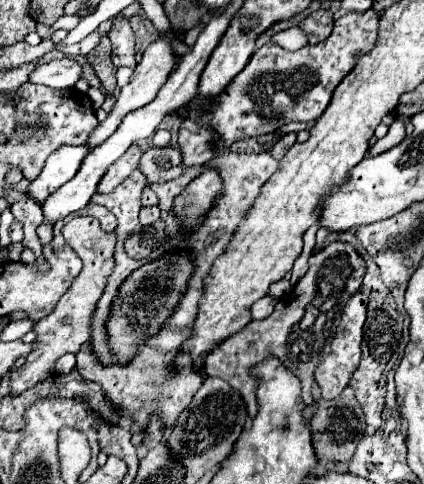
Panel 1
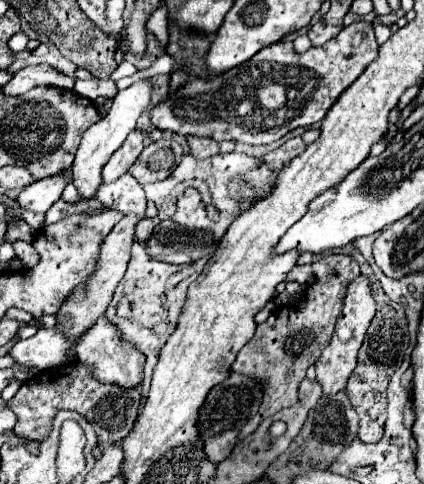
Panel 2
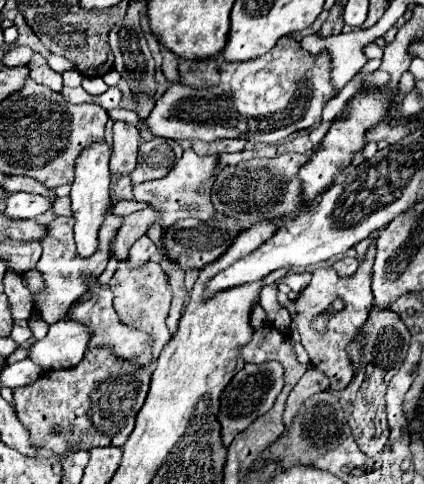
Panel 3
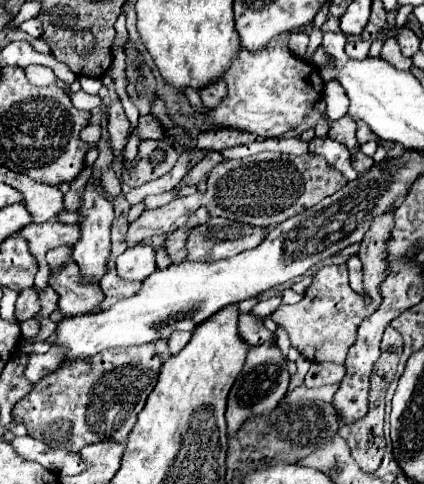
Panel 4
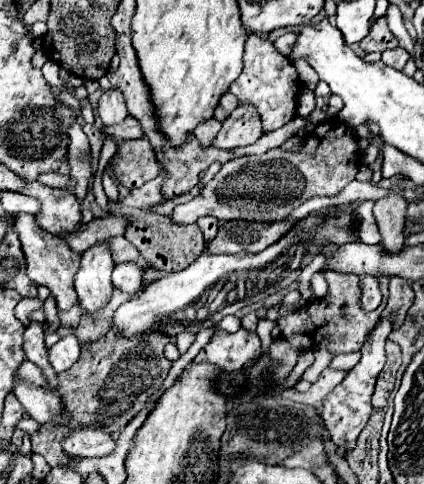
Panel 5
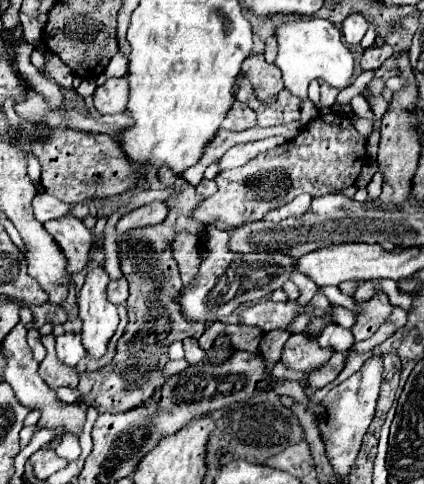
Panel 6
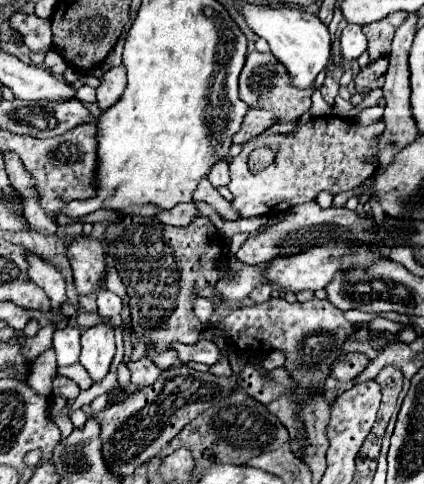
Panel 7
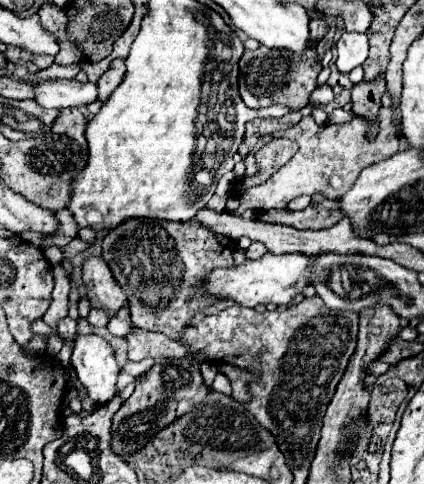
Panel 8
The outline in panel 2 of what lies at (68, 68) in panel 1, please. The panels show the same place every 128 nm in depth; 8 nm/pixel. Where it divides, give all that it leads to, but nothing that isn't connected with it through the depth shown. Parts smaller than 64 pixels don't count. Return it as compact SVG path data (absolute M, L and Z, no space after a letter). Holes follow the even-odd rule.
M38 64L38 66L26 66L20 72L16 72L14 78L2 88L4 94L18 96L36 86L56 86L56 88L72 90L72 78L50 64Z

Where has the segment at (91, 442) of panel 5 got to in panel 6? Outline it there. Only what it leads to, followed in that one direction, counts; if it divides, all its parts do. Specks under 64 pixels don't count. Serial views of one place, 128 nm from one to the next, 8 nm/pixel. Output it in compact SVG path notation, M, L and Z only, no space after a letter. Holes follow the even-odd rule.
M22 306L20 308L20 322L16 324L16 328L8 334L8 338L4 340L4 352L6 352L6 370L4 370L4 380L8 384L12 384L12 390L16 394L16 398L30 410L38 410L40 412L40 420L38 424L42 428L50 428L56 430L56 438L54 442L60 442L68 432L80 436L82 428L86 424L86 408L82 408L78 402L72 404L64 404L56 398L56 392L38 376L38 362L34 360L33 353L27 343L26 325L32 322L32 310Z

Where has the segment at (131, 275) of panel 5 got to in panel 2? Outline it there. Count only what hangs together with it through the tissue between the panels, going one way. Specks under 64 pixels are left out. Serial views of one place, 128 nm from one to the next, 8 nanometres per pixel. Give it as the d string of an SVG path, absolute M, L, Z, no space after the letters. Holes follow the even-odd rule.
M142 218L138 224L136 224L136 238L140 242L146 242L146 238L152 234L154 230L154 220L152 218Z

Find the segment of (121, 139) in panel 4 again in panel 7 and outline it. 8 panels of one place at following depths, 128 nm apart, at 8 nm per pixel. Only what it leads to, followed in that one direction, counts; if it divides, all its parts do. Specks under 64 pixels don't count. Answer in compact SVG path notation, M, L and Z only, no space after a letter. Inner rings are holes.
M124 66L110 68L102 76L100 86L96 88L96 104L98 104L98 108L102 112L112 108L120 100L124 90L126 90L126 68Z

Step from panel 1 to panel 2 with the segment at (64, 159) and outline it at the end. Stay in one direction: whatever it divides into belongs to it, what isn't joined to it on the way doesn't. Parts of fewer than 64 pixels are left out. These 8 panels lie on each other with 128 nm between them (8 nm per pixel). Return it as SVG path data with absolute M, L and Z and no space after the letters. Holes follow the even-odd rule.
M66 168L64 174L56 174L56 176L48 176L42 180L36 180L34 184L26 186L20 194L18 194L18 204L30 212L36 214L44 214L50 210L50 206L60 198L64 186L72 180L72 170Z

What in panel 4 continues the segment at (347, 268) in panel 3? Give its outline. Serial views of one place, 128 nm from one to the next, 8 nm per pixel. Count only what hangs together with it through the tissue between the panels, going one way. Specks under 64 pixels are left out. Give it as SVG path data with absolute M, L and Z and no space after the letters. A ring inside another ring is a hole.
M354 254L348 258L348 272L350 286L355 292L366 296L364 290L362 290L362 264L360 264L360 258Z

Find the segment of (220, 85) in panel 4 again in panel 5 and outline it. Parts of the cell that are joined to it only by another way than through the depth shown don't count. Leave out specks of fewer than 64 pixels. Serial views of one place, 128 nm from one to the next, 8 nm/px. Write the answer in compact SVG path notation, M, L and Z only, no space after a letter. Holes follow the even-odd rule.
M226 92L226 96L224 98L220 98L220 102L218 102L218 106L216 106L216 110L214 110L214 116L222 122L234 108L238 106L238 100L230 94L230 92Z

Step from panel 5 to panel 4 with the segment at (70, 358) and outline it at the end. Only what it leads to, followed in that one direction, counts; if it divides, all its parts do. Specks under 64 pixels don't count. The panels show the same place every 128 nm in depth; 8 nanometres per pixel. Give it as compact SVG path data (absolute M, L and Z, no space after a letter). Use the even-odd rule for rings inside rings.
M50 348L46 354L40 354L40 356L28 356L28 364L26 364L22 376L28 382L36 384L36 380L40 380L46 374L54 372L56 368L60 368L62 360L64 360L64 350L60 350L60 348Z

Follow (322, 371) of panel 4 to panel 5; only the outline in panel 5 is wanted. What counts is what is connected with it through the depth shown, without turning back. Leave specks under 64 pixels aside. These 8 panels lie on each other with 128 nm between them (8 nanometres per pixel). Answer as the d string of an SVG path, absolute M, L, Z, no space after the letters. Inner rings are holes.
M352 352L352 354L338 354L338 356L334 356L332 358L332 362L330 362L330 366L334 368L334 370L350 370L352 366L356 366L356 362L360 360L360 352Z

